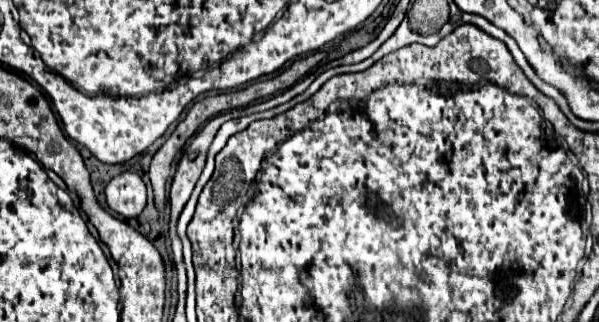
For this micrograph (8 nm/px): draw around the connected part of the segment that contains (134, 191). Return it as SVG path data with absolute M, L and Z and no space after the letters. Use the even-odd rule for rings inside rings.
M123 172L115 176L105 188L107 204L123 218L137 218L147 204L145 182L135 172Z

